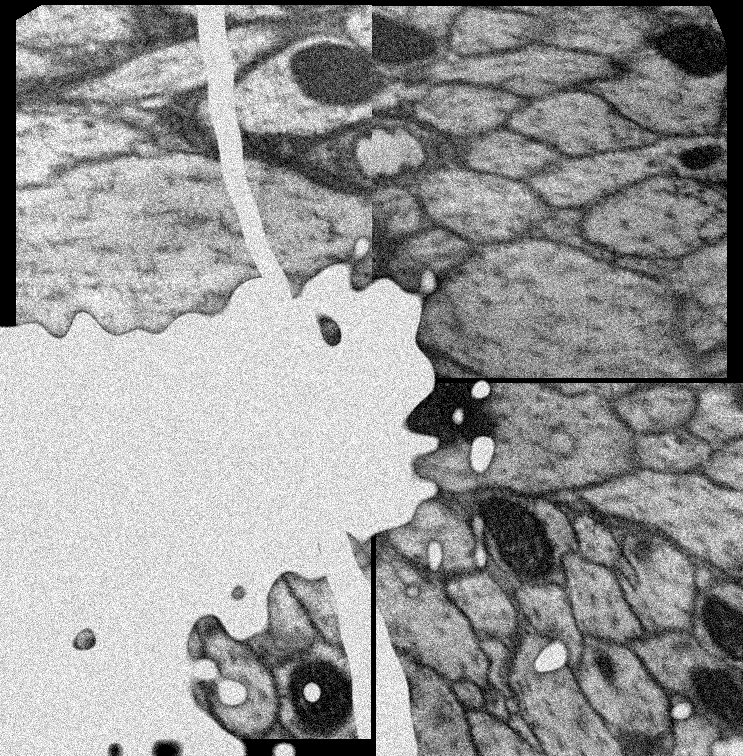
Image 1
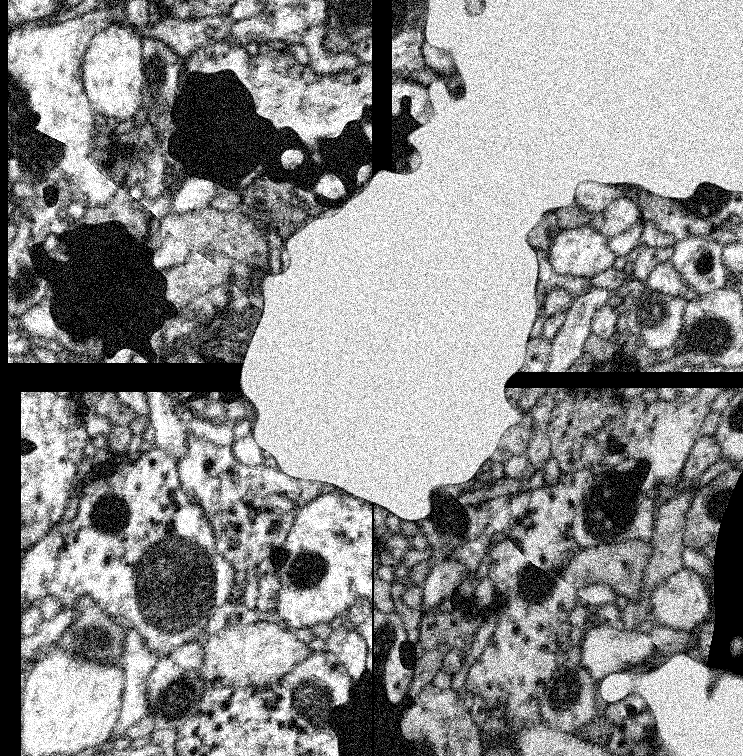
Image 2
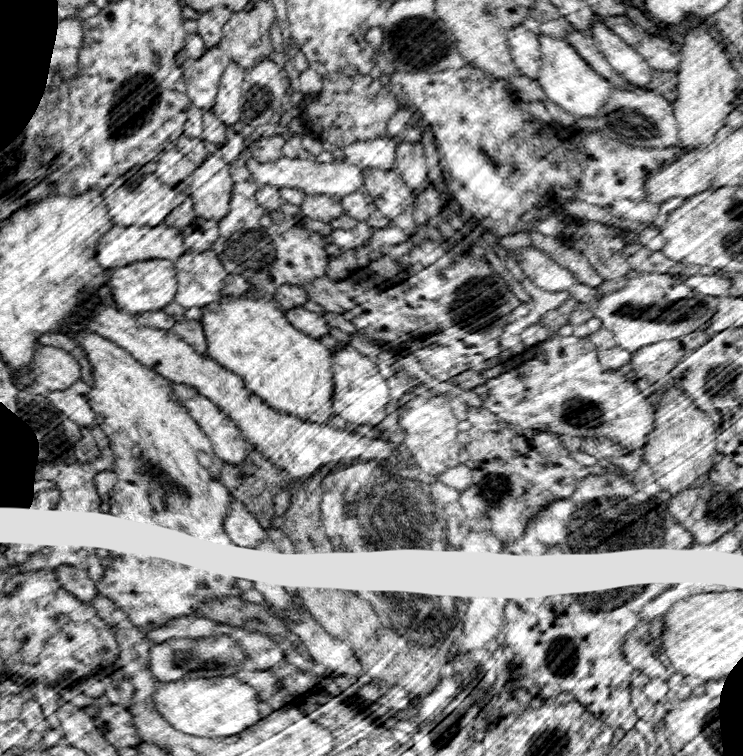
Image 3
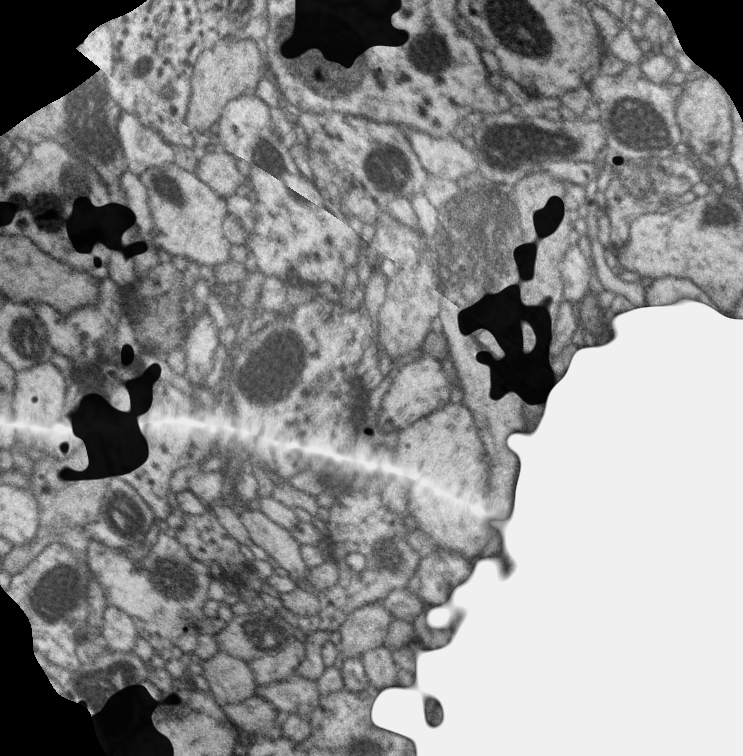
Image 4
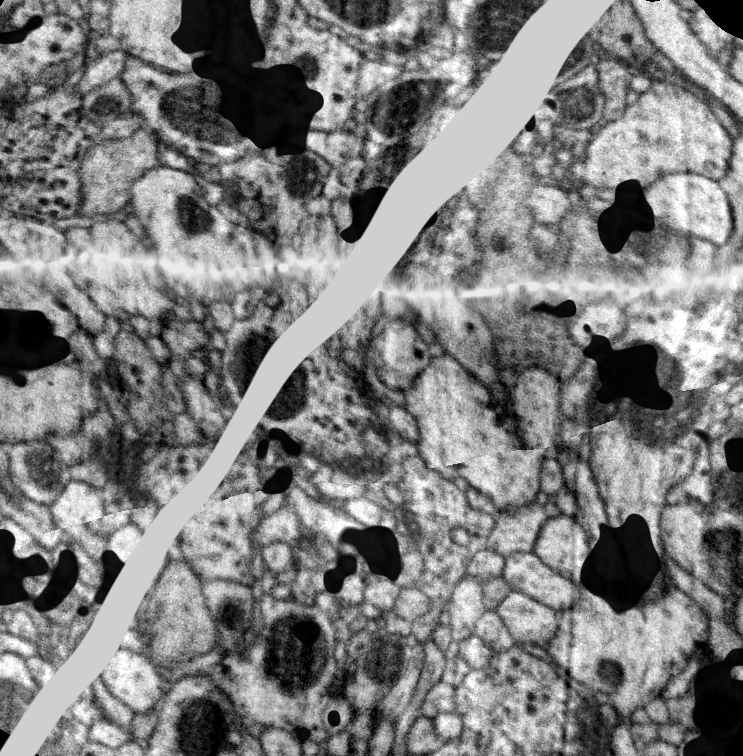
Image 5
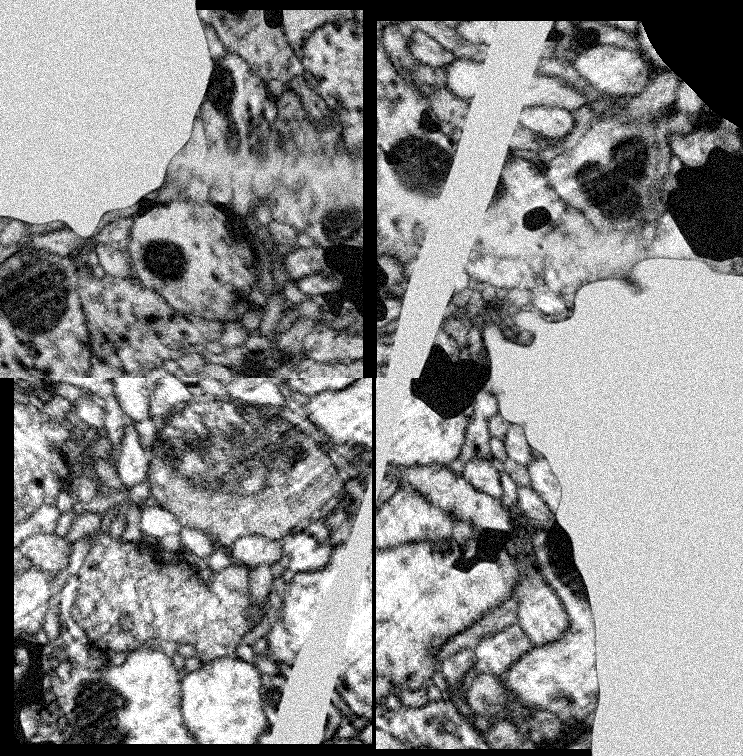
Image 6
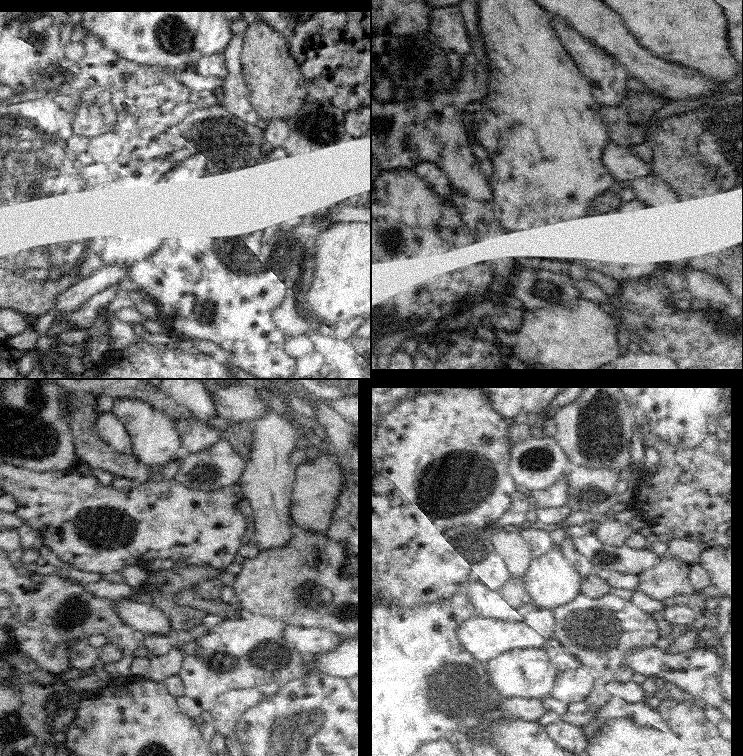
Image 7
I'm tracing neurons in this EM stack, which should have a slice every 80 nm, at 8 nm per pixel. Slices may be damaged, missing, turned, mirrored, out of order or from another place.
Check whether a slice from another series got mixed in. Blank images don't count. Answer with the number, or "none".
1

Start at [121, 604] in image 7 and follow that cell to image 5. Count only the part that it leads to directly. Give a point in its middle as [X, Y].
[200, 405]

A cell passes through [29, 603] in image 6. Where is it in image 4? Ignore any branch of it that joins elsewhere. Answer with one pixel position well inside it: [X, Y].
[703, 115]

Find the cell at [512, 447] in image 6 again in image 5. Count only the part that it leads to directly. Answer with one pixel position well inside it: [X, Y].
[509, 533]

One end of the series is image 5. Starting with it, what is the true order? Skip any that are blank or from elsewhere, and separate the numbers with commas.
5, 4, 3, 2, 7, 6

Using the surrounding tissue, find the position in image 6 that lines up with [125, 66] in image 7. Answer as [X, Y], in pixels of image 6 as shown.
[169, 316]

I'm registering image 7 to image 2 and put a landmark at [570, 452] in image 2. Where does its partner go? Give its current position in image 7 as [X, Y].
[721, 504]

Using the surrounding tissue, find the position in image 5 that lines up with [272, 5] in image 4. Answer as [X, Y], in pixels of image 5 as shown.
[146, 91]

